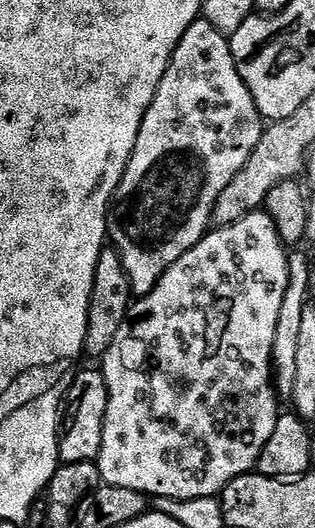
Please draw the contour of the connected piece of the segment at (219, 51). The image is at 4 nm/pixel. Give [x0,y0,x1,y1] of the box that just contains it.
[108,18,265,297]

